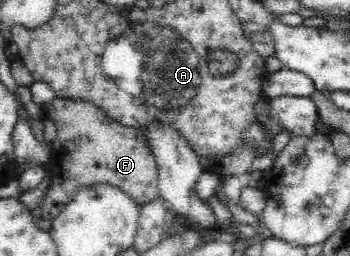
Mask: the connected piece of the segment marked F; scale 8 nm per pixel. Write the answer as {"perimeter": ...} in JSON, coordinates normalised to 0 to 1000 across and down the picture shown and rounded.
{"perimeter":[[[157,379],[140,422],[129,430],[129,449],[157,480],[163,527],[151,555],[157,586],[149,590],[143,625],[131,641],[143,719],[109,805],[114,844],[123,855],[149,867],[180,828],[191,793],[211,777],[209,762],[220,758],[226,742],[283,715],[311,715],[311,723],[351,738],[400,805],[457,766],[449,645],[431,609],[431,586],[409,543],[403,496],[351,492],[300,453],[283,418],[237,391]]]}

